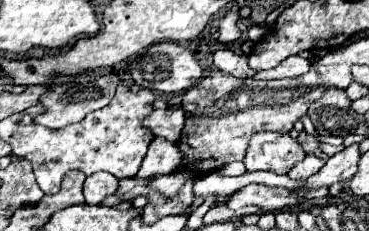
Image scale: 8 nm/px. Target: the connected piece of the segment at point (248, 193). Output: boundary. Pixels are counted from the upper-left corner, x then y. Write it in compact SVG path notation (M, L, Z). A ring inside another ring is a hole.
M252 183L228 195L228 209L240 209L244 205L260 205L264 211L280 211L296 203L304 203L300 197L292 195L284 187L268 187L262 183Z

